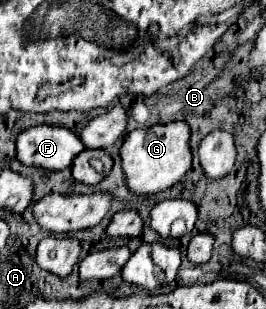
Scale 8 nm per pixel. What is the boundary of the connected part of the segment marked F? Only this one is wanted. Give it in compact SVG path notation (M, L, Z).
M36 125L22 131L16 139L16 159L24 167L62 171L84 151L80 137L66 127Z

